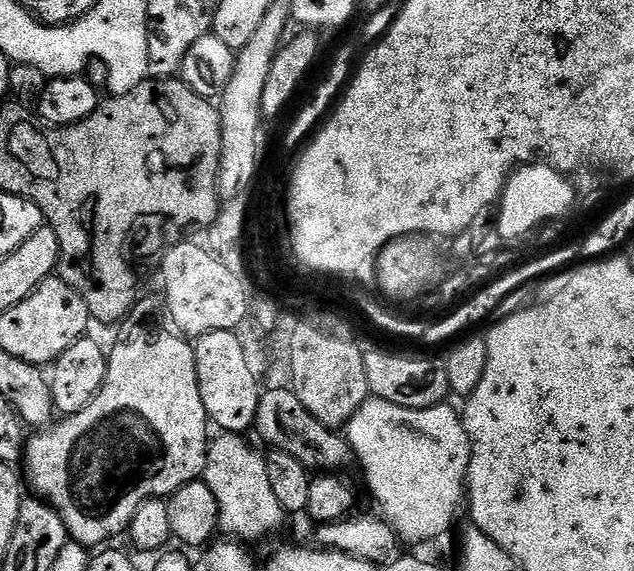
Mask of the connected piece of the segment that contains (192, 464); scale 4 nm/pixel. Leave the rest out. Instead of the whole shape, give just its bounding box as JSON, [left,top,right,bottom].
[22,297,210,549]

